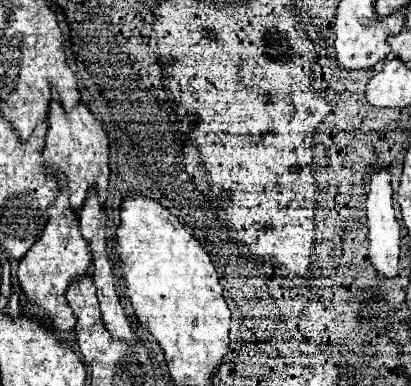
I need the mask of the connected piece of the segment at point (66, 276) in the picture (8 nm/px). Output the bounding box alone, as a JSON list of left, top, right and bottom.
[18,177,92,331]

